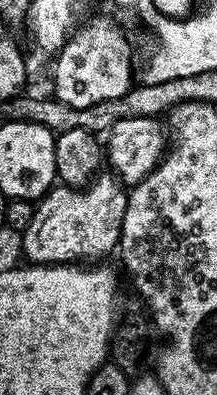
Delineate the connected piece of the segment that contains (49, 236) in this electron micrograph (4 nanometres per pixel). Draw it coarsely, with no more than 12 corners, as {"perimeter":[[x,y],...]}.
{"perimeter":[[111,172],[56,183],[19,238],[25,262],[117,252],[129,190]]}

